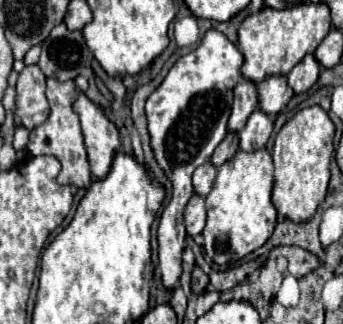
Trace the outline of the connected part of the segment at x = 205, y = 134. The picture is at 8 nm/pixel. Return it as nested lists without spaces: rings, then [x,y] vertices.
[[[208,30],[196,50],[178,58],[170,68],[164,82],[146,100],[146,120],[150,146],[158,166],[164,170],[172,184],[170,204],[164,208],[158,224],[158,258],[162,270],[162,282],[166,288],[174,288],[182,274],[184,252],[184,208],[192,198],[192,174],[198,166],[210,160],[216,146],[228,134],[228,118],[232,110],[232,90],[238,84],[240,66],[244,58],[240,50],[218,30]]]

